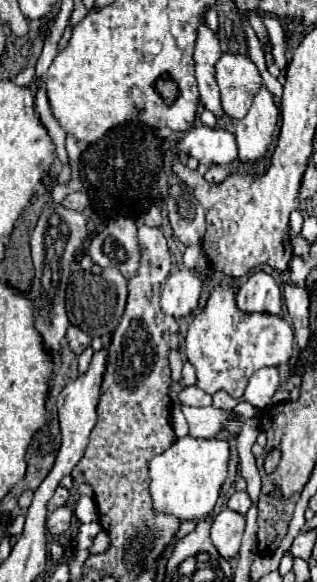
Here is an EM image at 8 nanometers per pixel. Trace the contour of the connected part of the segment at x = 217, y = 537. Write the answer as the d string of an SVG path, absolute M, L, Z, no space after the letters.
M224 507L212 519L210 541L224 559L232 559L238 553L242 533L244 533L244 517L228 507Z

